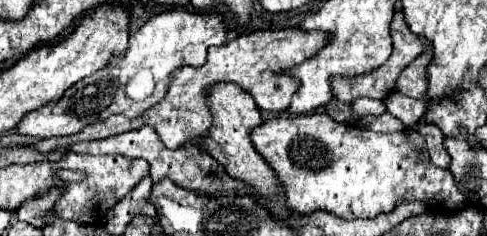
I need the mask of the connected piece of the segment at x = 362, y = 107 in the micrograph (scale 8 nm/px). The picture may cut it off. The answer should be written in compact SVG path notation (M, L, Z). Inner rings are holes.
M357 98L353 104L351 104L351 120L357 120L357 118L363 118L363 116L377 116L377 114L383 114L385 112L385 104L383 100L373 100L373 98Z

